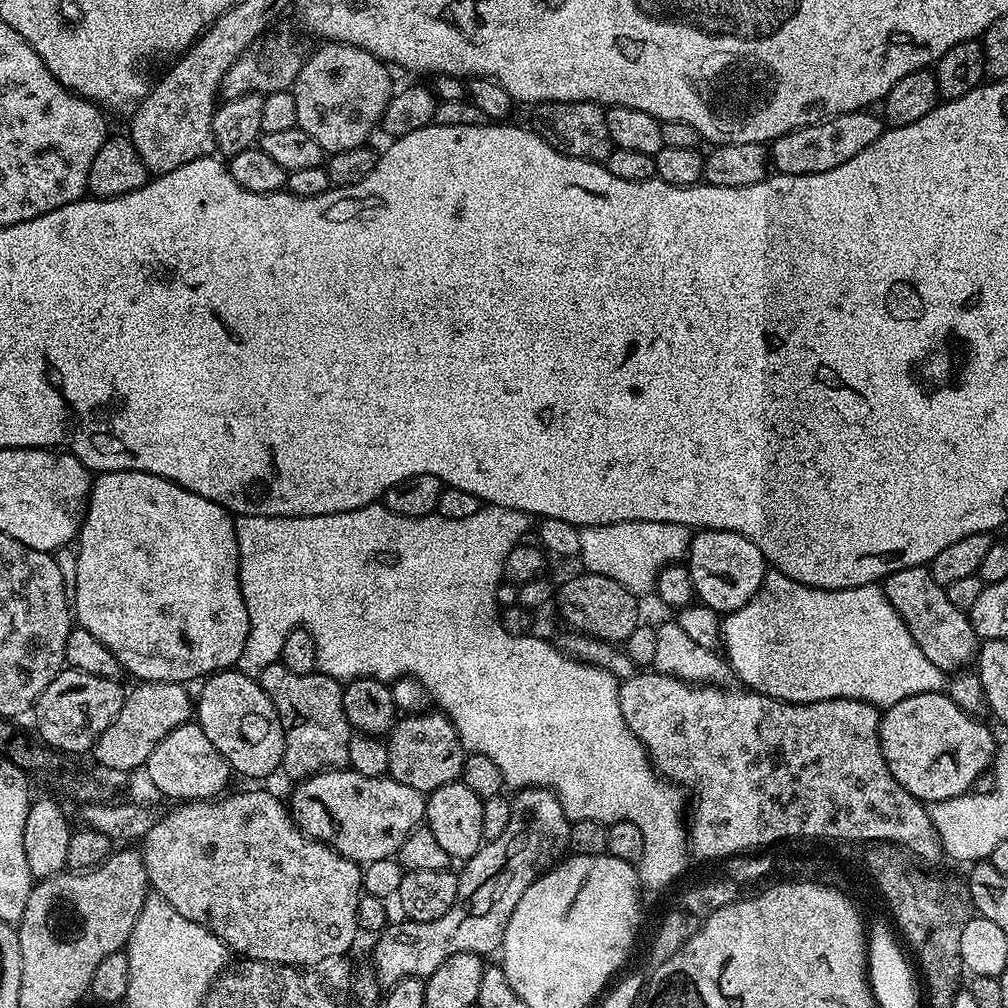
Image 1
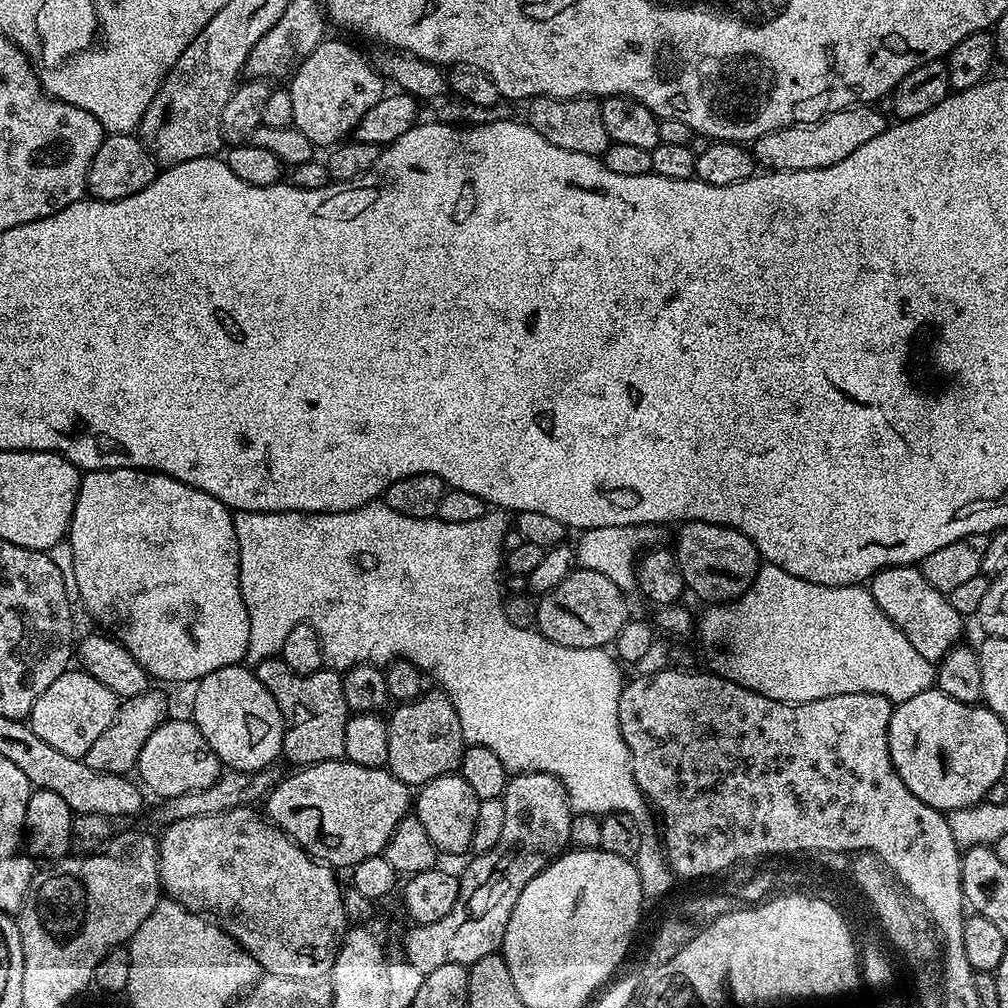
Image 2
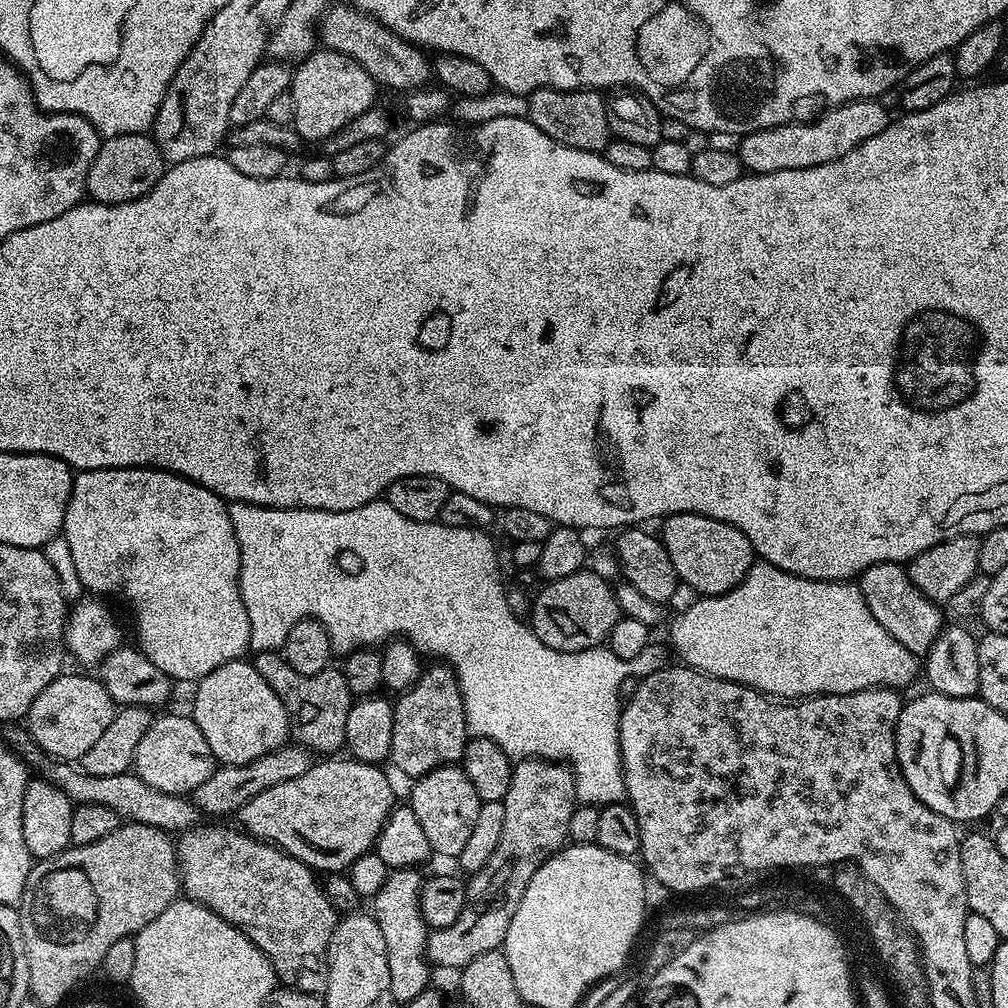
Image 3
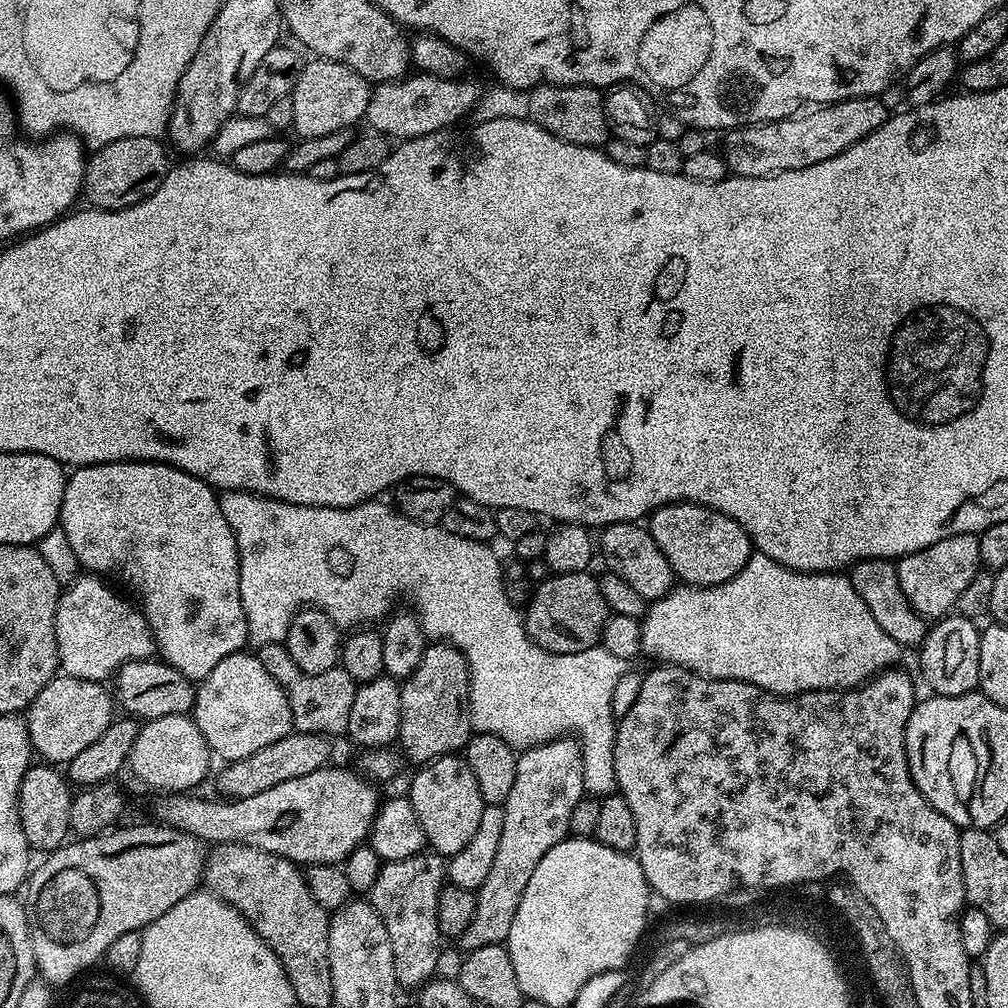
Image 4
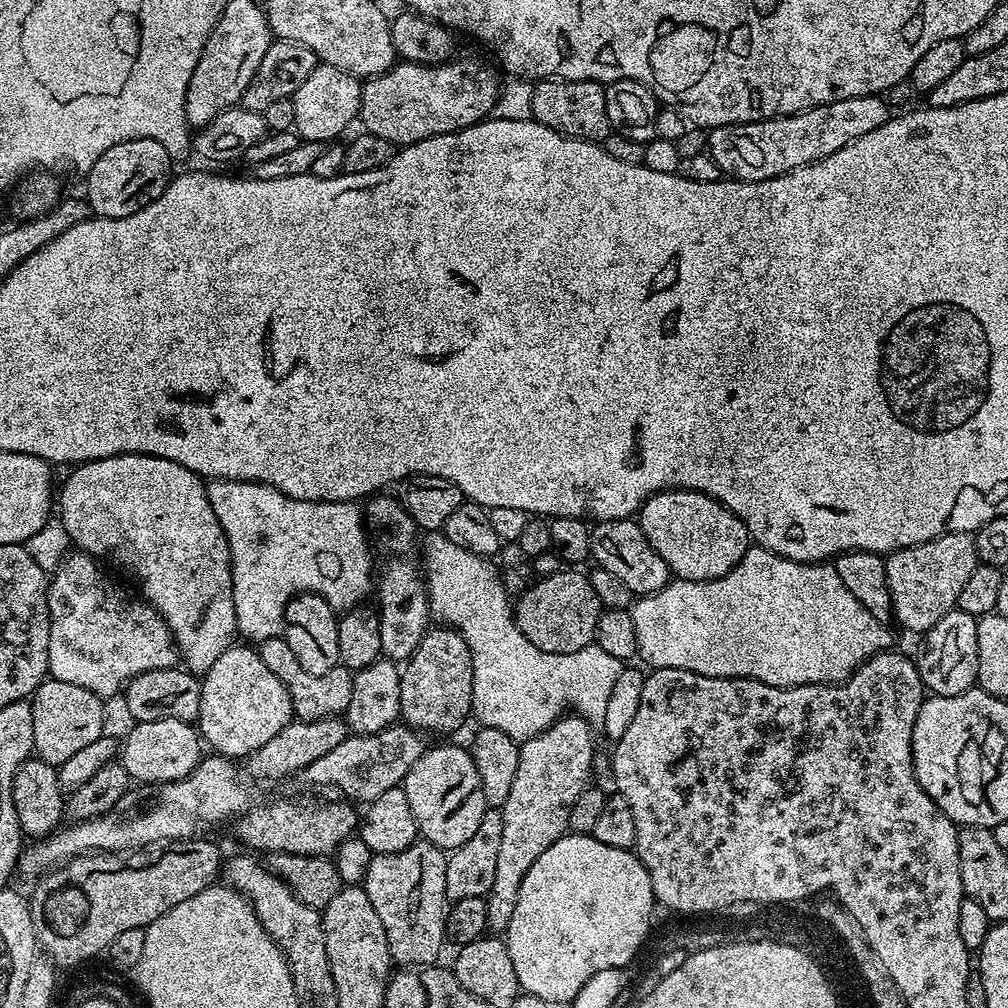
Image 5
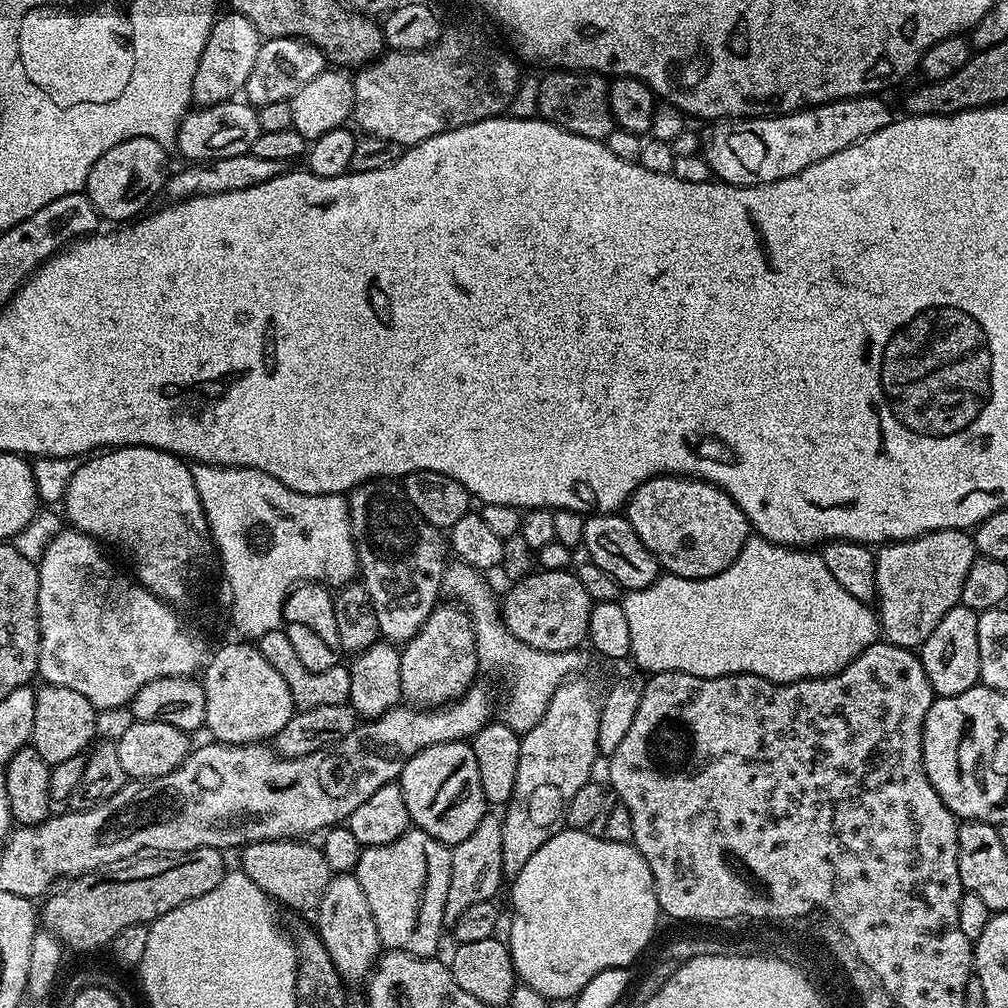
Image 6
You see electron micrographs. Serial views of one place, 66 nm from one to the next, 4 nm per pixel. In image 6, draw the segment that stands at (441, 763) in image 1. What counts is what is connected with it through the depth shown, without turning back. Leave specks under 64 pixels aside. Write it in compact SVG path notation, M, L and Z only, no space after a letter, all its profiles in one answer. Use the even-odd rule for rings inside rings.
M441 603L428 615L418 634L403 645L400 654L400 694L417 708L443 708L451 700L457 700L477 683L476 672L481 671L472 619L463 607L447 603Z

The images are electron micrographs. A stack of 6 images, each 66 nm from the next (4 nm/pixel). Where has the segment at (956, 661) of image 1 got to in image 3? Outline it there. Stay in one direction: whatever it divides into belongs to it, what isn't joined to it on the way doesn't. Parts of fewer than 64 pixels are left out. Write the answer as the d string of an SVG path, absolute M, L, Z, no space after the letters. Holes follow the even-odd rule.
M872 564L860 573L858 583L862 598L866 598L866 606L870 606L870 614L874 614L878 626L882 626L882 630L886 630L890 638L902 642L902 646L906 646L906 650L910 650L918 658L927 657L932 644L946 627L945 613L937 601L926 598L926 594L922 594L918 586L914 586L905 565Z

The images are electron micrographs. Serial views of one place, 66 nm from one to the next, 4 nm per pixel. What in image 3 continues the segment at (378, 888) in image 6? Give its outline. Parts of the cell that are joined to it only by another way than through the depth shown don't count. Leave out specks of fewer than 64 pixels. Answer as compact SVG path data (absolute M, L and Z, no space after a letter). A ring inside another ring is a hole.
M398 868L389 871L382 890L371 897L370 914L378 922L378 930L382 930L382 938L386 938L386 962L390 962L390 990L392 999L403 1006L410 998L418 998L430 987L428 971L430 965L427 958L428 923L424 921L420 909L421 873L415 868Z

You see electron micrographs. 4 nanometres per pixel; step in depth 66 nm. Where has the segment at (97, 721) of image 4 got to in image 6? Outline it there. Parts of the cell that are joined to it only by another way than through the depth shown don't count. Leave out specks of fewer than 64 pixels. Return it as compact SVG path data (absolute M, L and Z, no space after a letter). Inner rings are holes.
M41 683L39 687L35 689L31 747L36 748L41 758L50 766L66 762L66 758L81 755L97 739L95 736L98 709L83 694L66 690L66 686Z

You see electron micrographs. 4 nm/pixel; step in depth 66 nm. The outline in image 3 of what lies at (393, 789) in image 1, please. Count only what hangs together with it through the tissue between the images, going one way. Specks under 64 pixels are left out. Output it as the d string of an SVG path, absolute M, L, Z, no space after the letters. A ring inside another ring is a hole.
M324 758L321 764L313 762L306 774L290 778L290 782L278 782L278 786L270 786L270 790L262 790L262 794L254 794L254 798L239 810L239 827L255 840L275 844L317 873L343 873L355 860L362 858L362 854L375 849L378 834L397 800L383 767L351 758L336 759L340 758Z

